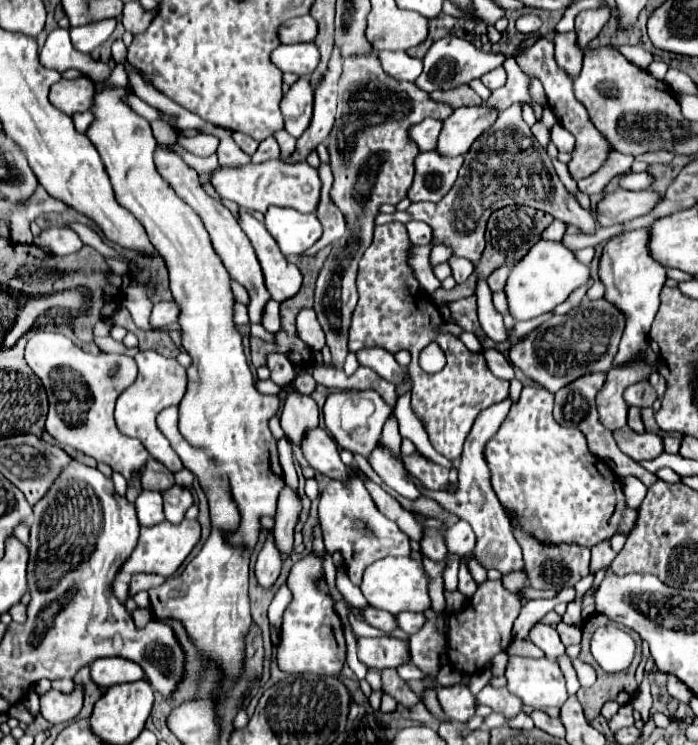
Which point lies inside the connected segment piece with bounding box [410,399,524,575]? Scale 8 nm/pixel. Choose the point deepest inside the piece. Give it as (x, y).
(475, 502)

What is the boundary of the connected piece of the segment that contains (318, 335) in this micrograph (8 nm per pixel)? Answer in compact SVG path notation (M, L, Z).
M302 309L296 317L296 331L298 331L298 337L308 345L312 347L314 351L320 351L324 345L326 345L326 339L324 339L324 331L322 327L318 325L316 321L316 313L312 309Z

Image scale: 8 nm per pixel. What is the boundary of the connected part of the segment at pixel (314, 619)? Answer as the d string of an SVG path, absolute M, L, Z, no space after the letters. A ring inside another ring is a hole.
M310 553L300 559L288 575L288 589L292 591L294 599L284 613L280 645L276 651L278 667L284 673L316 673L340 677L346 663L346 639L342 621L336 615L332 601L324 593L320 593L314 583L314 579L318 579L322 573L322 561Z

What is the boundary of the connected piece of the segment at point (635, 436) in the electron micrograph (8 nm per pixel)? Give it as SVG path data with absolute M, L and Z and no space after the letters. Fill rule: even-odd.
M624 427L614 433L618 447L630 455L634 461L656 459L664 451L664 441L660 435L654 433L634 433L630 427Z

